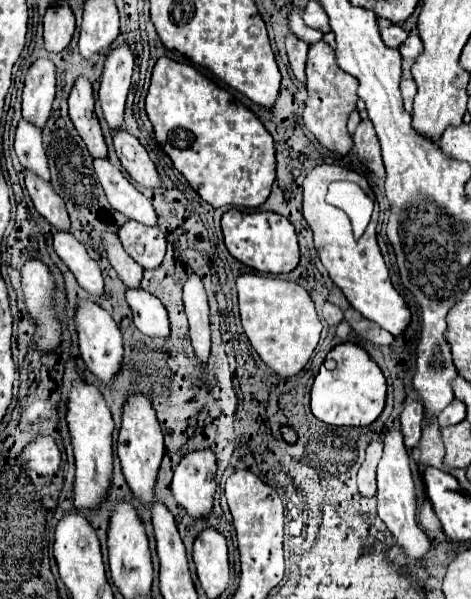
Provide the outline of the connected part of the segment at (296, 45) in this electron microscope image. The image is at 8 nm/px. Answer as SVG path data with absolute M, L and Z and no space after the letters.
M288 33L286 35L286 53L288 53L288 61L290 61L290 67L296 75L296 79L300 83L306 83L306 75L304 75L304 67L306 67L306 55L308 55L308 49L310 45L300 41L294 33Z

